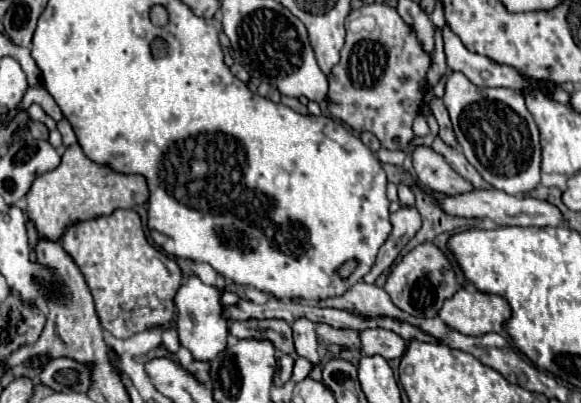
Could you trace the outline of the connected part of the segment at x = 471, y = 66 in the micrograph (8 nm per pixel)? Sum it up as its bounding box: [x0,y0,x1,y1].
[443,27,527,89]

